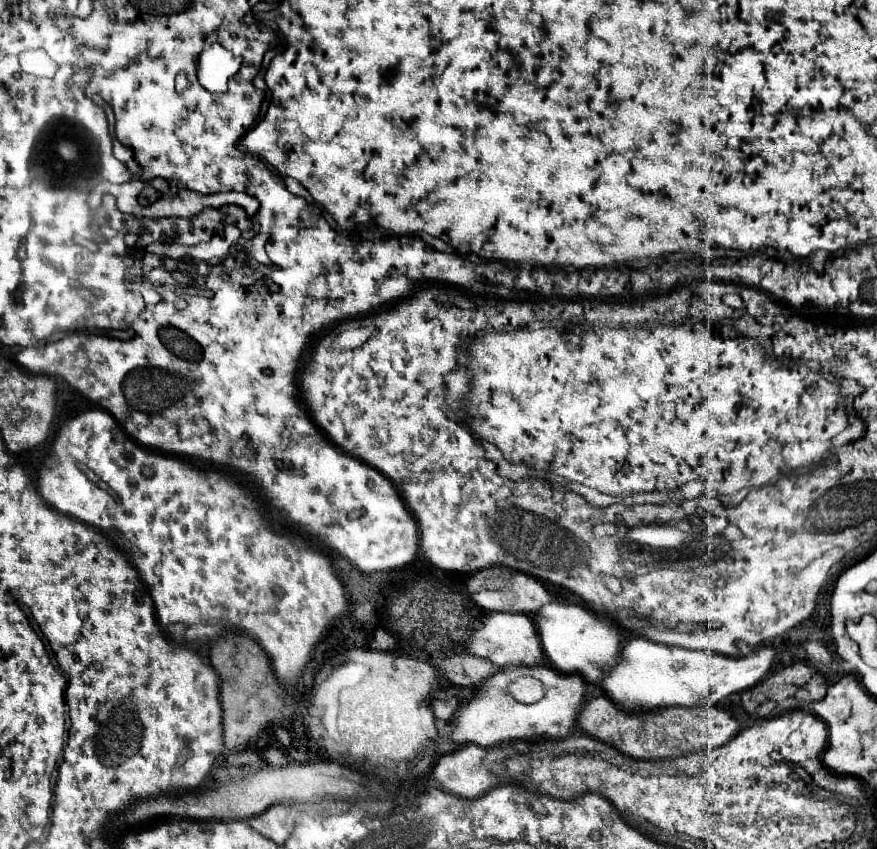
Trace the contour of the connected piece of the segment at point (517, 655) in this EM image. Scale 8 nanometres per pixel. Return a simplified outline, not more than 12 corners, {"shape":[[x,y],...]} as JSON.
{"shape":[[493,612],[469,654],[499,668],[539,666],[543,650],[527,614]]}

